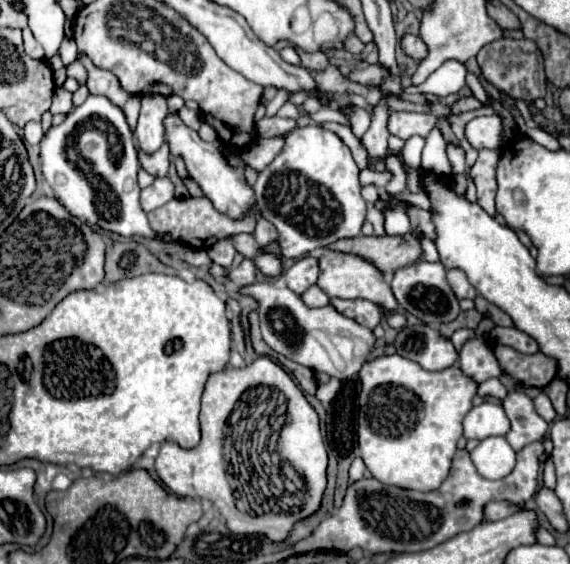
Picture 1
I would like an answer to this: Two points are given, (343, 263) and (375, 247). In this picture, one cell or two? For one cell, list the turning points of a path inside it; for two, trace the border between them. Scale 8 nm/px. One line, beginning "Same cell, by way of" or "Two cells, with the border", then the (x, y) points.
Two cells, with the border (326, 249), (361, 256), (367, 262), (372, 262), (373, 266), (377, 267), (377, 270), (386, 275)

